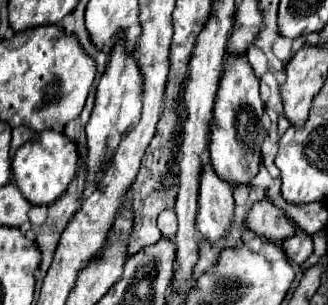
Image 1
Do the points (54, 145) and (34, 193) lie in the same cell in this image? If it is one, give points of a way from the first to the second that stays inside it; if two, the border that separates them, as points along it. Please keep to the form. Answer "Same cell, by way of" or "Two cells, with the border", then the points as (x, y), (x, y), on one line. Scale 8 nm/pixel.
Same cell, by way of (51, 171), (39, 186)

